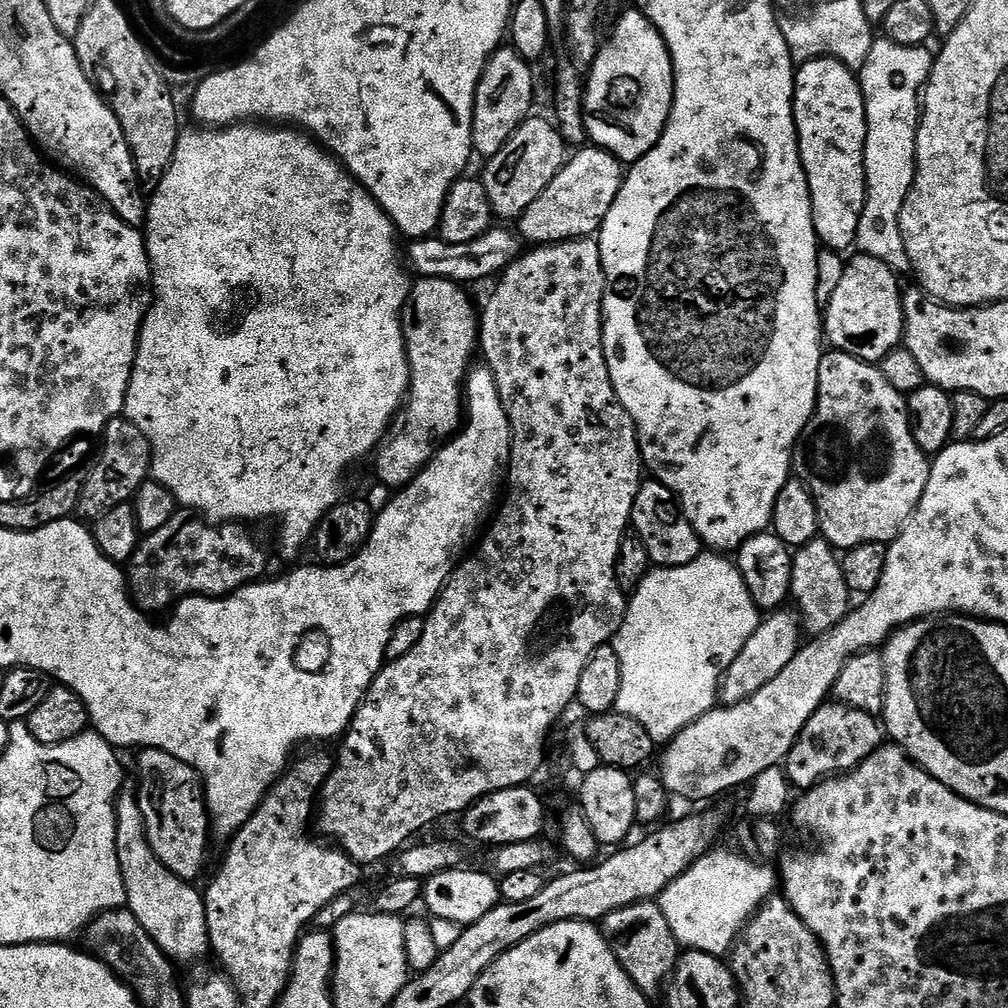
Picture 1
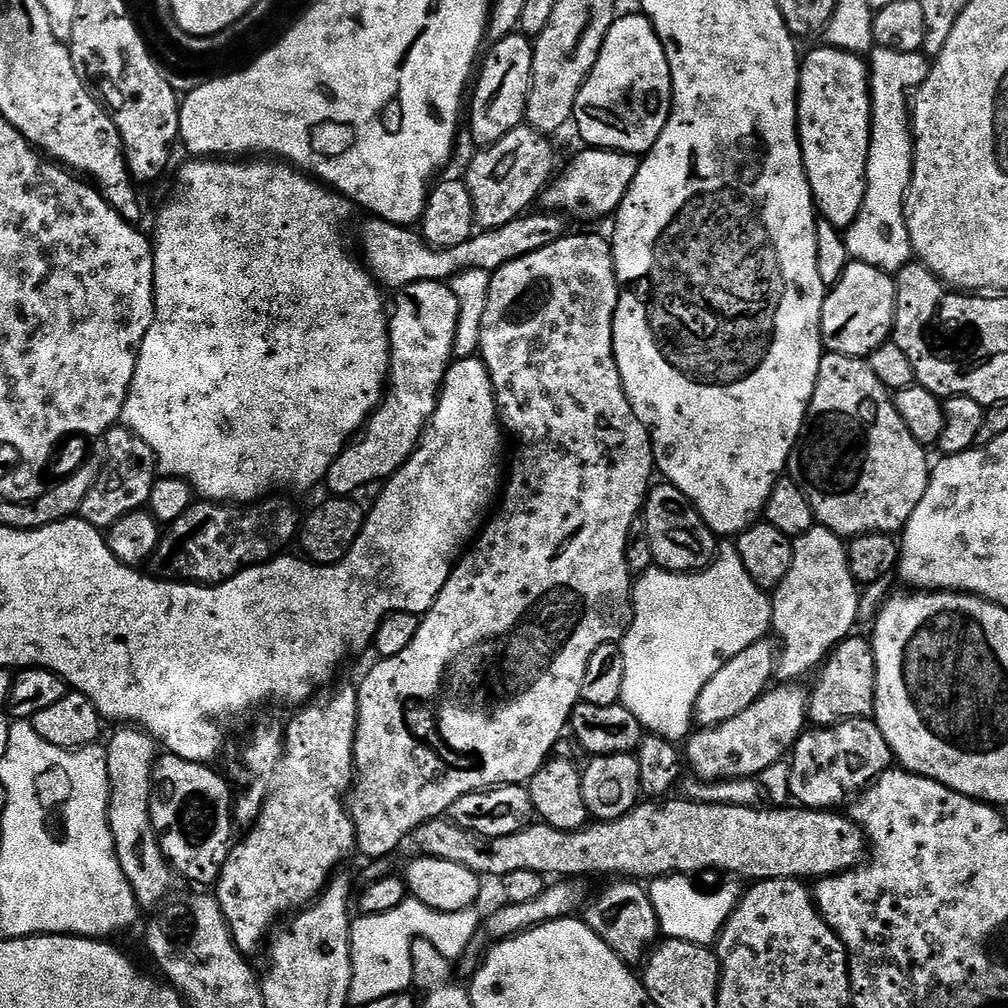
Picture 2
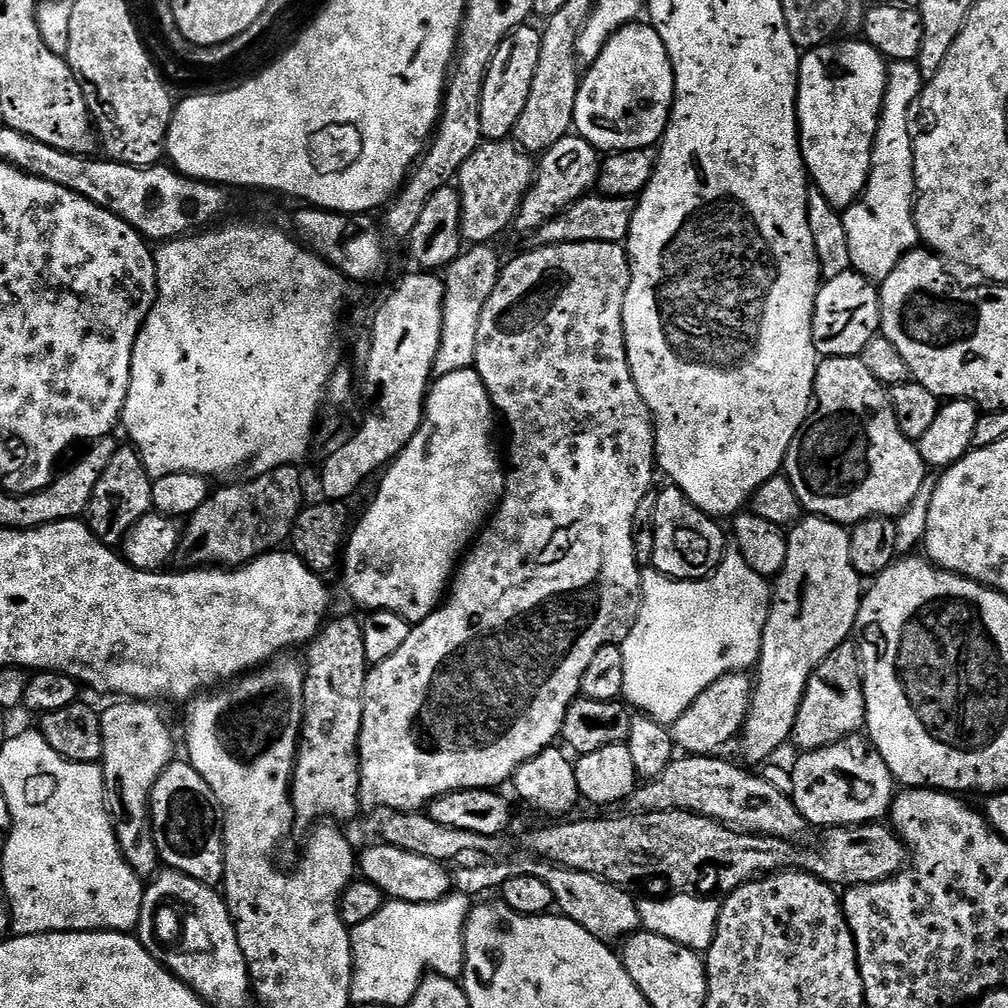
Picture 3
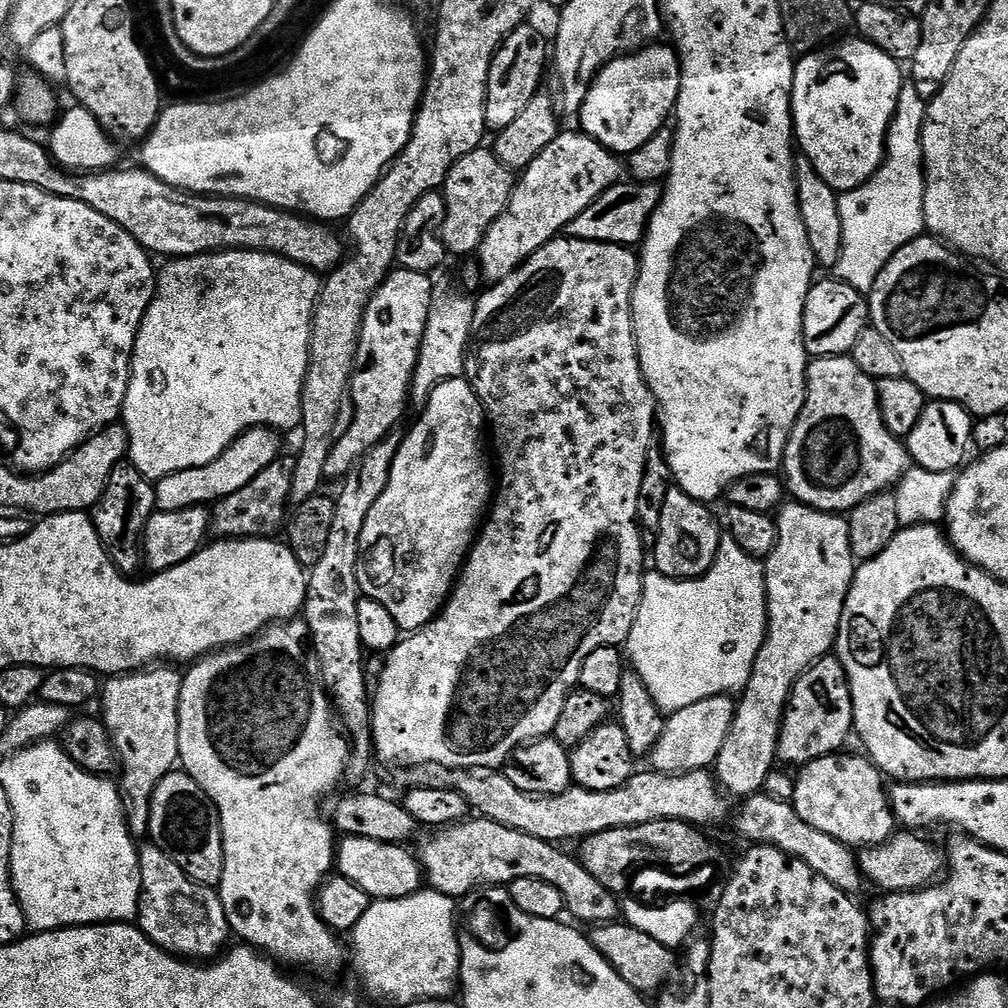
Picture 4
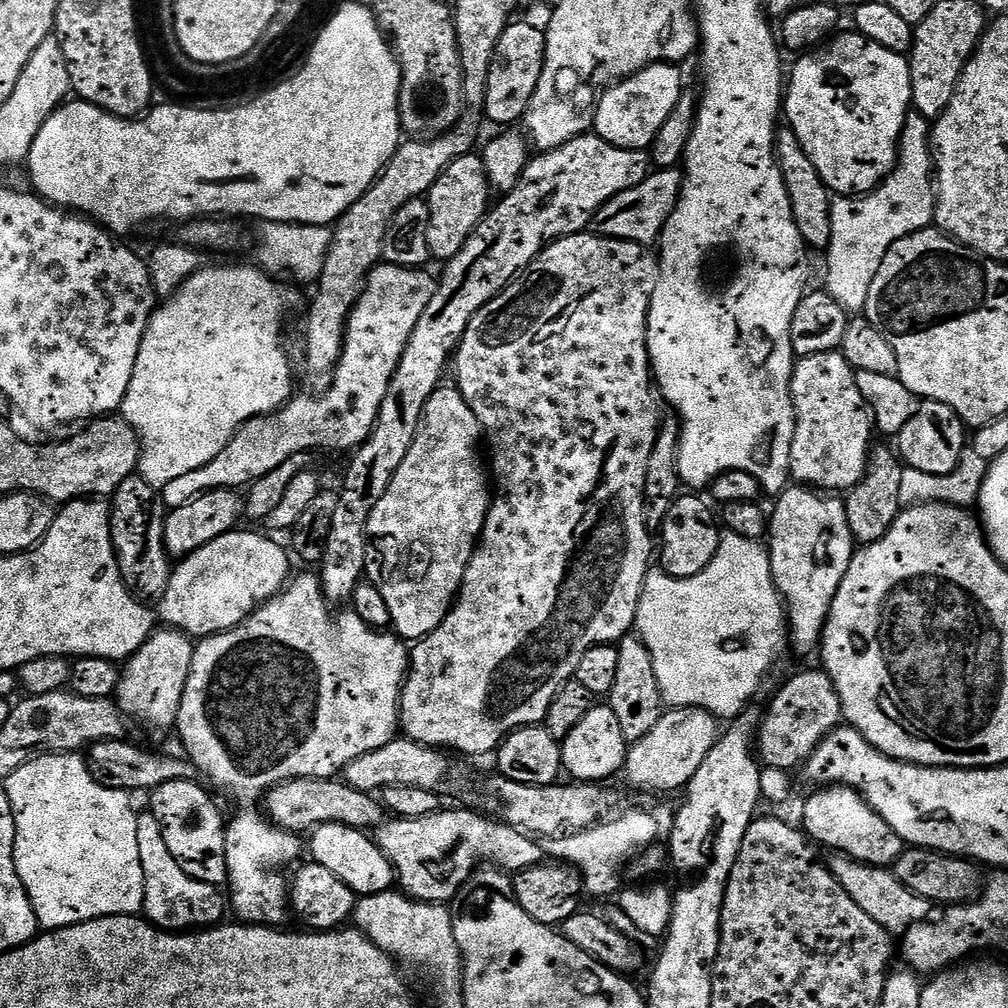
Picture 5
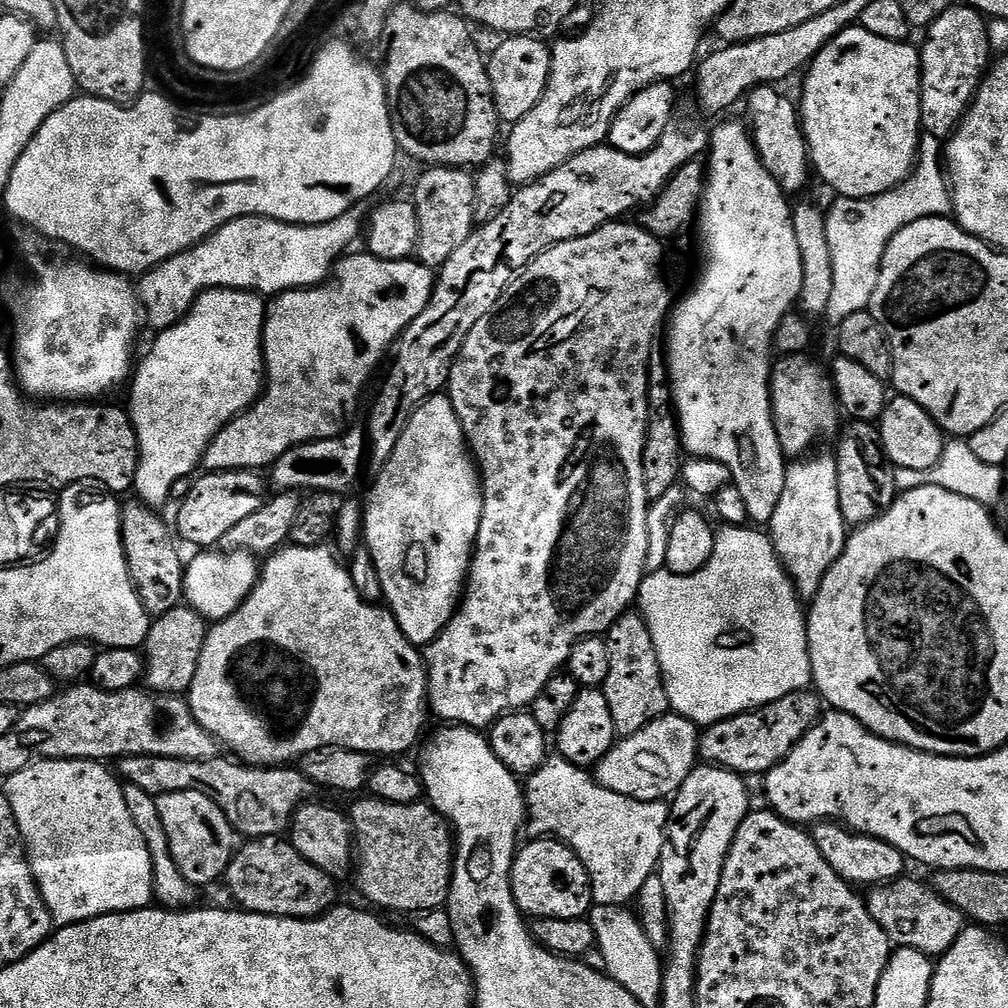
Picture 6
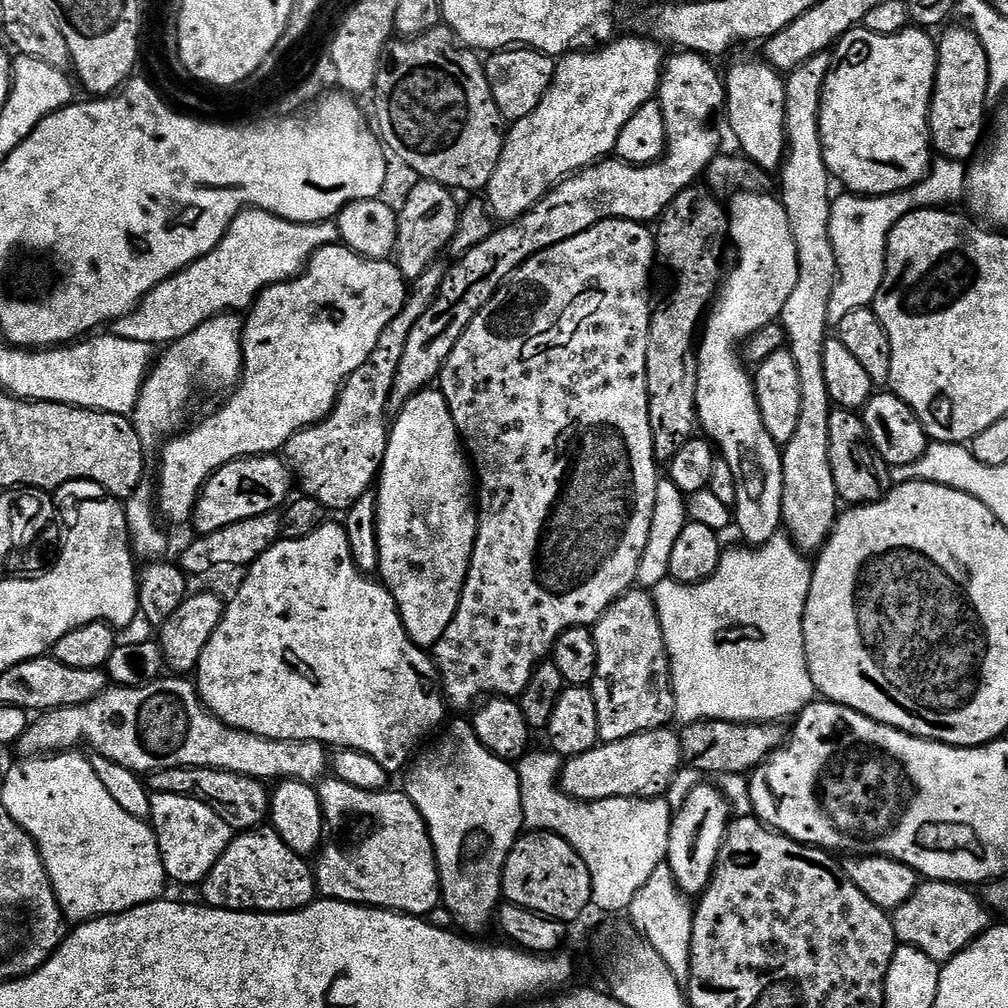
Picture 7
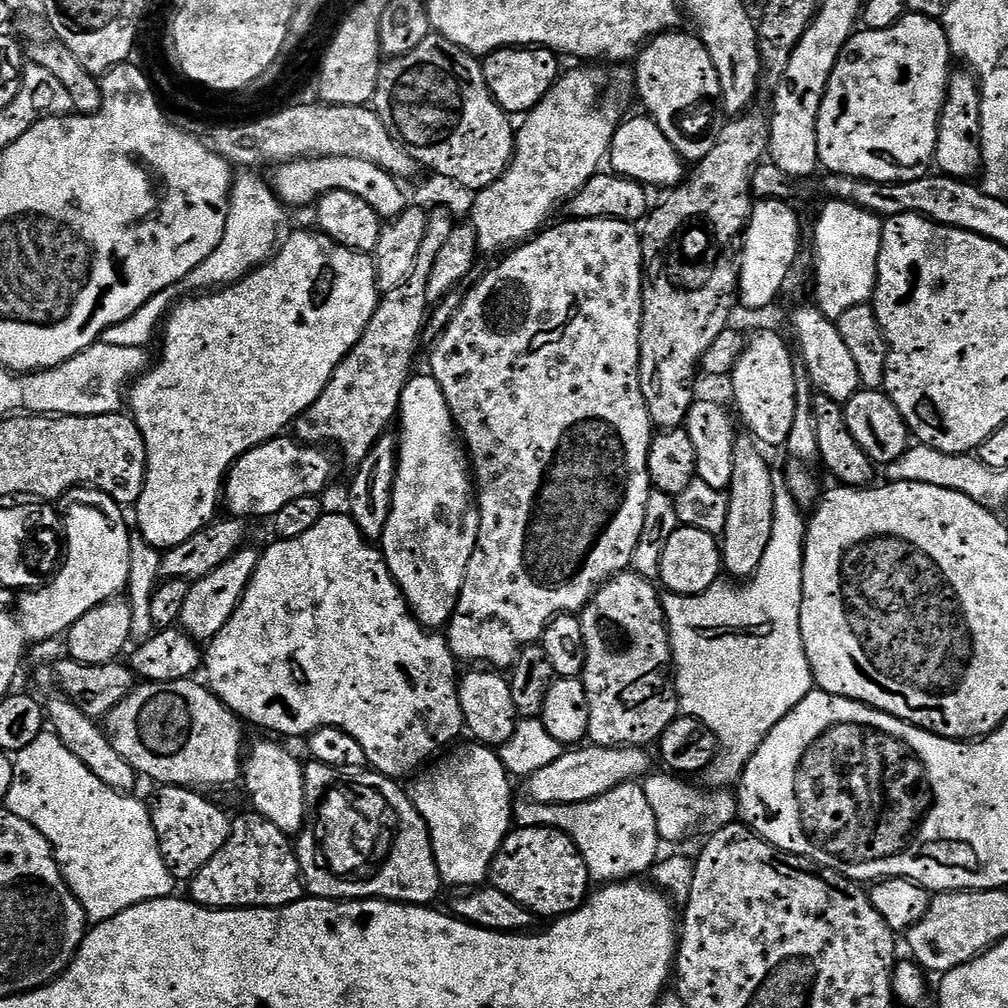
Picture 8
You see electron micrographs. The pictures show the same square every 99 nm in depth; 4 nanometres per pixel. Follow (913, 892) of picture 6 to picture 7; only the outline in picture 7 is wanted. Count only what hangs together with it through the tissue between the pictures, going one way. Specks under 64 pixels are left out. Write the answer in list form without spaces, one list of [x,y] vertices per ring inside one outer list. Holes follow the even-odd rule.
[[[924,880],[901,908],[895,909],[892,925],[901,945],[922,950],[938,962],[947,962],[970,946],[990,927],[990,913],[981,897],[962,884]]]

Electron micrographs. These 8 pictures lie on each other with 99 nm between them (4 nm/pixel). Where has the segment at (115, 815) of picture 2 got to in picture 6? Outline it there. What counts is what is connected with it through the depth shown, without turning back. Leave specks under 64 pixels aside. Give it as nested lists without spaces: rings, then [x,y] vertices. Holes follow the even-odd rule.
[[[181,606],[170,610],[166,614],[155,617],[148,625],[148,639],[142,645],[144,658],[144,680],[147,687],[154,692],[169,694],[187,693],[189,686],[194,682],[194,674],[198,674],[198,658],[202,654],[204,639],[208,637],[209,625],[193,608]]]

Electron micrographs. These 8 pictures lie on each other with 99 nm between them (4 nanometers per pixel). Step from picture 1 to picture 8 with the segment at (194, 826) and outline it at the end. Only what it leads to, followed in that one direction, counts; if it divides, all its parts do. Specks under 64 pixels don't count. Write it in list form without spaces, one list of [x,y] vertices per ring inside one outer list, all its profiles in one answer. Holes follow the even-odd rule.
[[[164,786],[156,796],[156,805],[150,811],[154,830],[158,834],[158,846],[162,850],[162,858],[170,870],[173,881],[191,881],[193,876],[222,850],[228,840],[230,816],[227,816],[216,804],[207,800],[207,795],[190,788]]]

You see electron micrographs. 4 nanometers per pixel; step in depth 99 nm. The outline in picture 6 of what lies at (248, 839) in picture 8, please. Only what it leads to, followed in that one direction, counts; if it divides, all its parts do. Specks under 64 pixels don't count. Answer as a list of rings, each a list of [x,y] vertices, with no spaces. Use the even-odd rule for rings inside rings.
[[[263,836],[242,844],[235,849],[222,880],[223,883],[228,883],[229,894],[240,903],[237,905],[243,911],[311,920],[324,915],[337,903],[337,881],[306,858],[302,858],[302,854],[298,854],[298,850],[294,850],[287,839]]]

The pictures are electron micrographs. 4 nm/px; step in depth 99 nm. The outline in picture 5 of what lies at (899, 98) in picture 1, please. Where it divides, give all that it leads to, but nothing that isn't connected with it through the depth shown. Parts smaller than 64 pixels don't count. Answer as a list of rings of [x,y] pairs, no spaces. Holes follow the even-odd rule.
[[[909,111],[898,145],[896,169],[865,196],[836,196],[830,214],[828,284],[826,290],[850,314],[863,313],[870,285],[886,250],[902,238],[933,227],[936,218],[936,186],[932,158],[932,124],[921,112]]]

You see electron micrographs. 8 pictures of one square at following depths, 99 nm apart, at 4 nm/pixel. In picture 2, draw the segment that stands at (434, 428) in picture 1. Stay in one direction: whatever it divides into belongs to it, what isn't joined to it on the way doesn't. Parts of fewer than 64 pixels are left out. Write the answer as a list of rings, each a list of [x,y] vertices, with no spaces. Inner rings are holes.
[[[442,280],[414,282],[395,293],[396,305],[388,316],[388,378],[386,391],[379,408],[368,417],[368,423],[359,438],[353,439],[347,448],[342,449],[338,458],[330,467],[326,485],[333,497],[351,497],[366,482],[383,482],[392,476],[410,459],[423,436],[425,428],[432,420],[436,401],[440,399],[440,390],[444,386],[444,375],[454,359],[455,328],[458,324],[458,300],[454,290]]]

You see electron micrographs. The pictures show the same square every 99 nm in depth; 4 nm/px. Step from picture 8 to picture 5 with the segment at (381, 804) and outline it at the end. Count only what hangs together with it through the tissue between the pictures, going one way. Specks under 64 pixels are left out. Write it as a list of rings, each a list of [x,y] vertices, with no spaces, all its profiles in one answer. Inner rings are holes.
[[[456,808],[453,812],[441,810],[434,814],[426,814],[422,818],[385,819],[374,839],[390,858],[392,867],[396,869],[396,879],[404,895],[411,896],[413,900],[424,900],[427,904],[444,904],[459,897],[464,884],[481,866],[489,864],[509,874],[515,874],[533,868],[535,864],[545,863],[546,855],[539,839],[512,827],[511,824],[484,816],[479,816],[476,812],[467,812],[464,808]]]

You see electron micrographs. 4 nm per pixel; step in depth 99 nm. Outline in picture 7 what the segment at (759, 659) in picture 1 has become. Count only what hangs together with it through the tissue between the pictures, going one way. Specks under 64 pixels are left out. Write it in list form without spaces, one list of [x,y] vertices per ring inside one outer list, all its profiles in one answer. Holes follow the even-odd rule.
[[[671,727],[659,728],[653,732],[634,734],[618,742],[601,742],[586,754],[571,757],[563,765],[559,786],[567,795],[583,801],[616,799],[619,796],[663,797],[682,767],[680,738],[672,731]]]

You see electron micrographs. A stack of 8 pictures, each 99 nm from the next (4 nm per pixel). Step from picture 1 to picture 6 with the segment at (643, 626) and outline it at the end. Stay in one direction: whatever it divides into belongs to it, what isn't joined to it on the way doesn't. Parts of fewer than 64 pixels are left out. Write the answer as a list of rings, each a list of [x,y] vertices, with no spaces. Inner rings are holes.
[[[676,485],[666,490],[661,498],[651,501],[647,512],[647,558],[645,571],[647,575],[640,584],[640,595],[638,597],[638,611],[648,623],[650,638],[654,638],[654,650],[658,654],[660,663],[660,672],[664,676],[664,689],[668,695],[668,703],[671,711],[678,716],[685,716],[697,726],[707,726],[716,724],[720,720],[725,720],[731,716],[737,716],[743,712],[750,712],[770,702],[778,702],[778,698],[786,698],[786,694],[791,692],[805,691],[812,684],[812,663],[810,662],[810,650],[808,649],[808,622],[806,619],[805,609],[800,609],[802,603],[796,587],[788,577],[788,572],[783,564],[780,563],[778,554],[772,545],[772,537],[767,531],[757,530],[752,526],[724,526],[716,533],[716,545],[710,554],[710,562],[702,566],[694,574],[679,576],[673,572],[664,570],[667,567],[666,553],[670,544],[670,533],[674,528],[674,522],[680,513],[680,509],[685,507],[684,496],[686,492],[683,487]]]

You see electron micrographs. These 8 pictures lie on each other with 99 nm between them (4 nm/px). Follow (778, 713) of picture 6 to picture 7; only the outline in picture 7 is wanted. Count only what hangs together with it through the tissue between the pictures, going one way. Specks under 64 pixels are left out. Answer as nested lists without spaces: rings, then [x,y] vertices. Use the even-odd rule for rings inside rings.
[[[693,720],[679,729],[680,759],[685,765],[709,777],[748,774],[767,761],[786,743],[786,728],[780,722],[735,724],[729,720]]]

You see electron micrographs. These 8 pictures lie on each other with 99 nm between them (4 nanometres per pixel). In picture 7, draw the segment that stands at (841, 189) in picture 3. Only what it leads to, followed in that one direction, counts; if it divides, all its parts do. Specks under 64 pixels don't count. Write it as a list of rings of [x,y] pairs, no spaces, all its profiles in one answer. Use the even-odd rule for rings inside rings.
[[[861,26],[851,28],[841,40],[836,41],[831,49],[828,73],[824,78],[822,102],[820,103],[820,137],[829,173],[839,183],[841,180],[848,187],[845,189],[849,193],[862,196],[888,196],[892,192],[907,192],[928,175],[930,161],[934,156],[932,142],[928,138],[928,111],[934,90],[934,74],[936,73],[936,40],[928,36],[931,35],[925,29],[915,26],[906,27],[898,34],[874,34]]]

